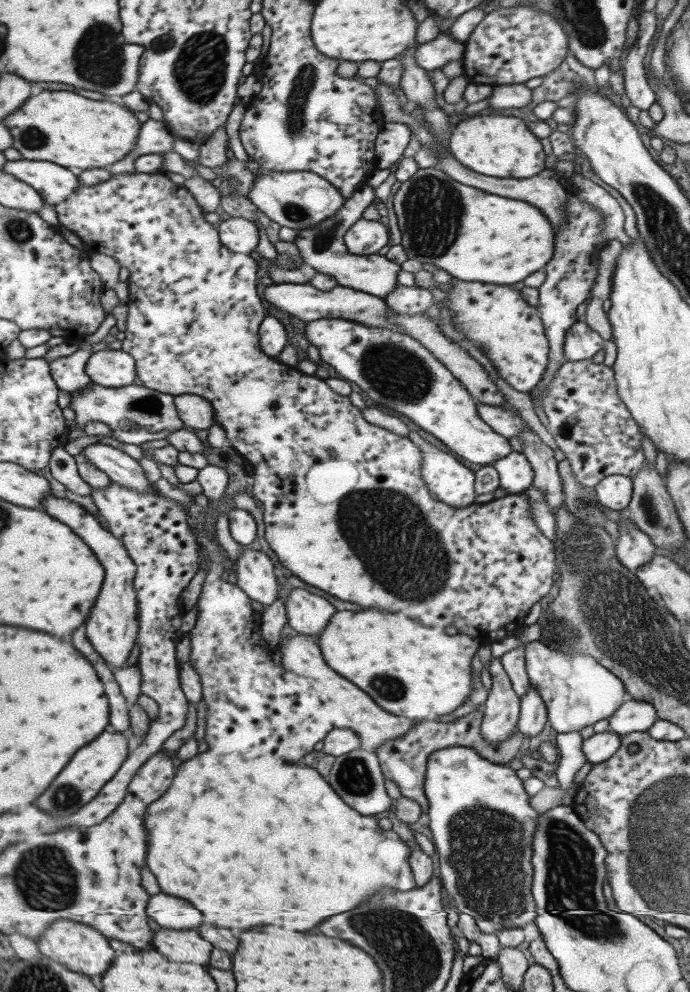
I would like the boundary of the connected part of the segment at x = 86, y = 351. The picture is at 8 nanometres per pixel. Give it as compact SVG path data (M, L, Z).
M107 314L93 334L87 335L81 342L78 342L75 352L68 356L56 358L48 364L51 379L59 391L73 395L83 391L87 384L91 386L92 382L84 374L84 365L91 355L92 344L101 341L111 326L115 326L115 318Z

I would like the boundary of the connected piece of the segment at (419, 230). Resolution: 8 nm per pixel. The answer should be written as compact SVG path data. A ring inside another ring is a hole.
M423 168L417 169L413 176L410 176L405 182L401 182L397 192L393 196L392 208L396 214L396 220L398 229L400 232L400 245L403 248L405 256L411 260L417 260L417 262L427 264L433 264L441 270L445 270L449 276L452 276L453 280L465 281L465 282L482 282L487 284L496 285L513 285L515 282L521 282L523 278L527 278L529 274L533 274L535 270L539 270L553 254L553 230L551 230L551 224L547 222L547 218L531 204L527 202L521 202L521 200L511 200L511 198L503 198L503 196L495 196L495 194L487 194L487 192L481 192L481 190L475 190L471 186L463 186L456 180L449 178L445 172L441 172L439 169Z

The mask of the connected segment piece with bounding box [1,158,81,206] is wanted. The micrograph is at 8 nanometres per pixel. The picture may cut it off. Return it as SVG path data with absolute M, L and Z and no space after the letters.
M7 161L1 171L31 185L43 204L55 206L79 188L77 171L62 168L46 161Z

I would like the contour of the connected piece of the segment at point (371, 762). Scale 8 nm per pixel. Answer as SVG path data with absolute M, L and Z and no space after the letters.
M363 747L335 757L325 779L335 794L357 814L373 817L374 814L388 810L392 804L393 800L389 798L384 787L384 778L375 752L372 753Z

